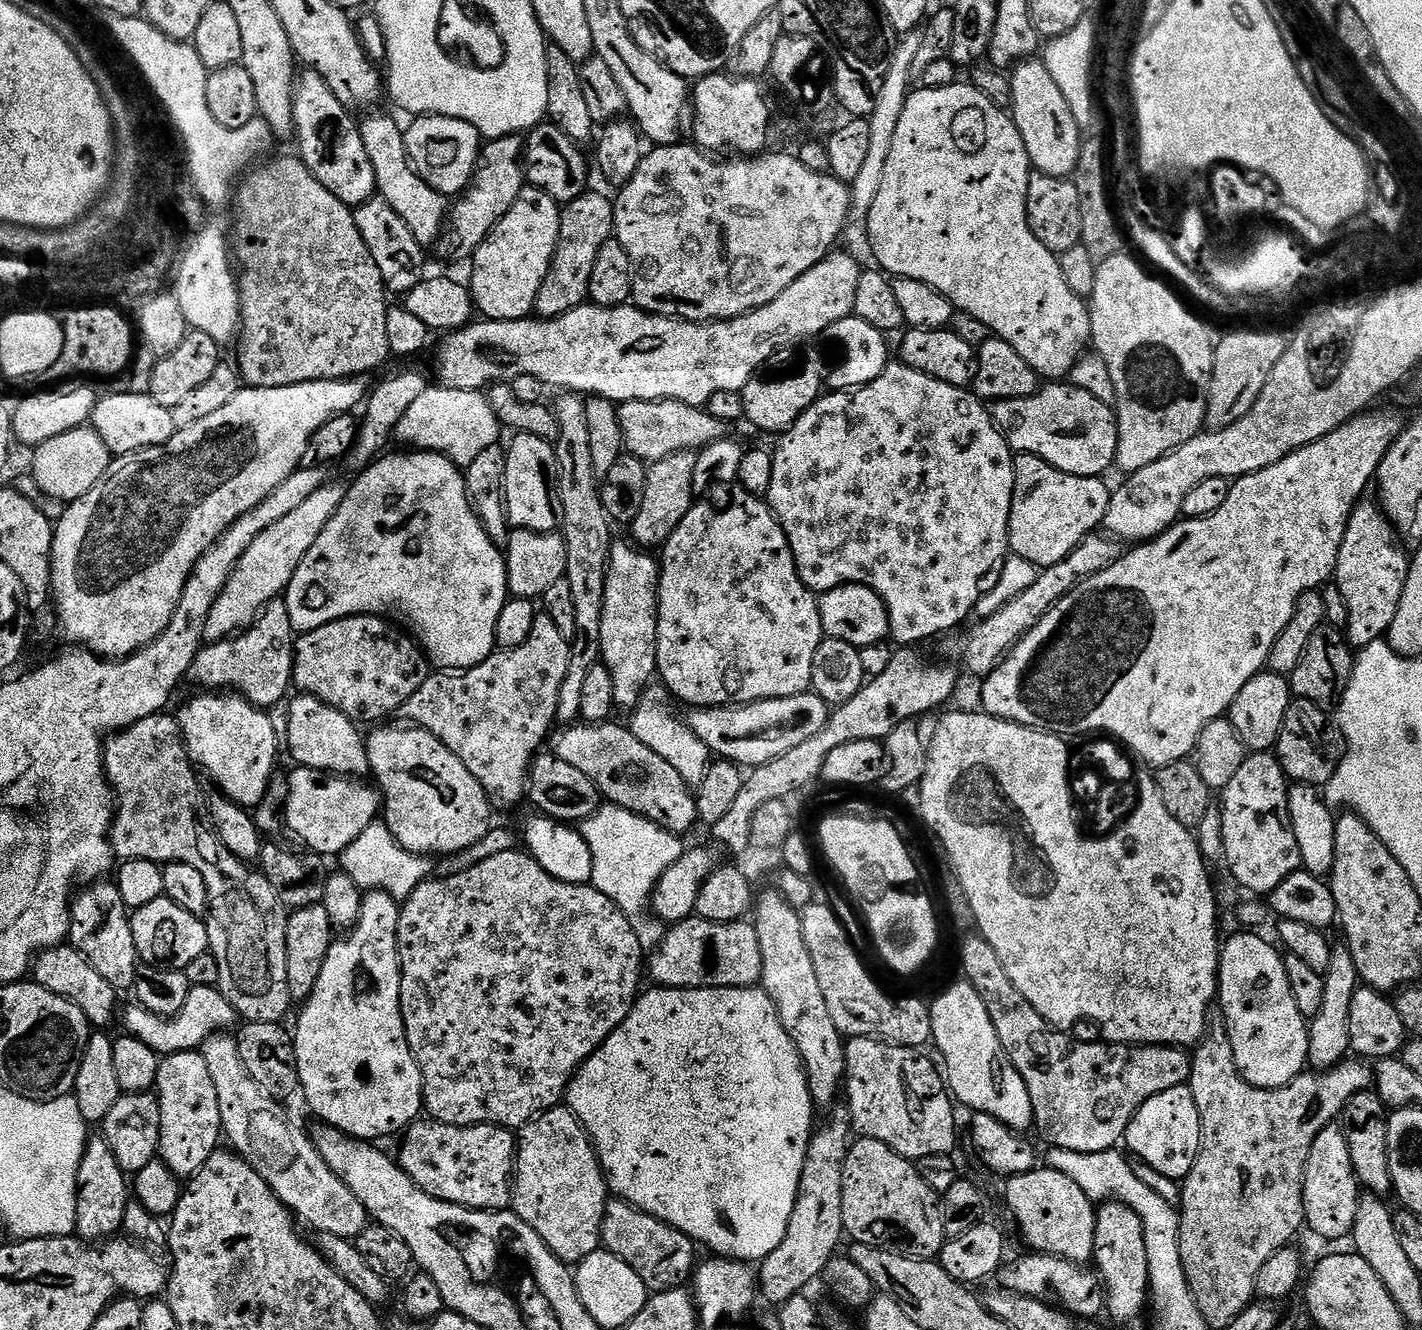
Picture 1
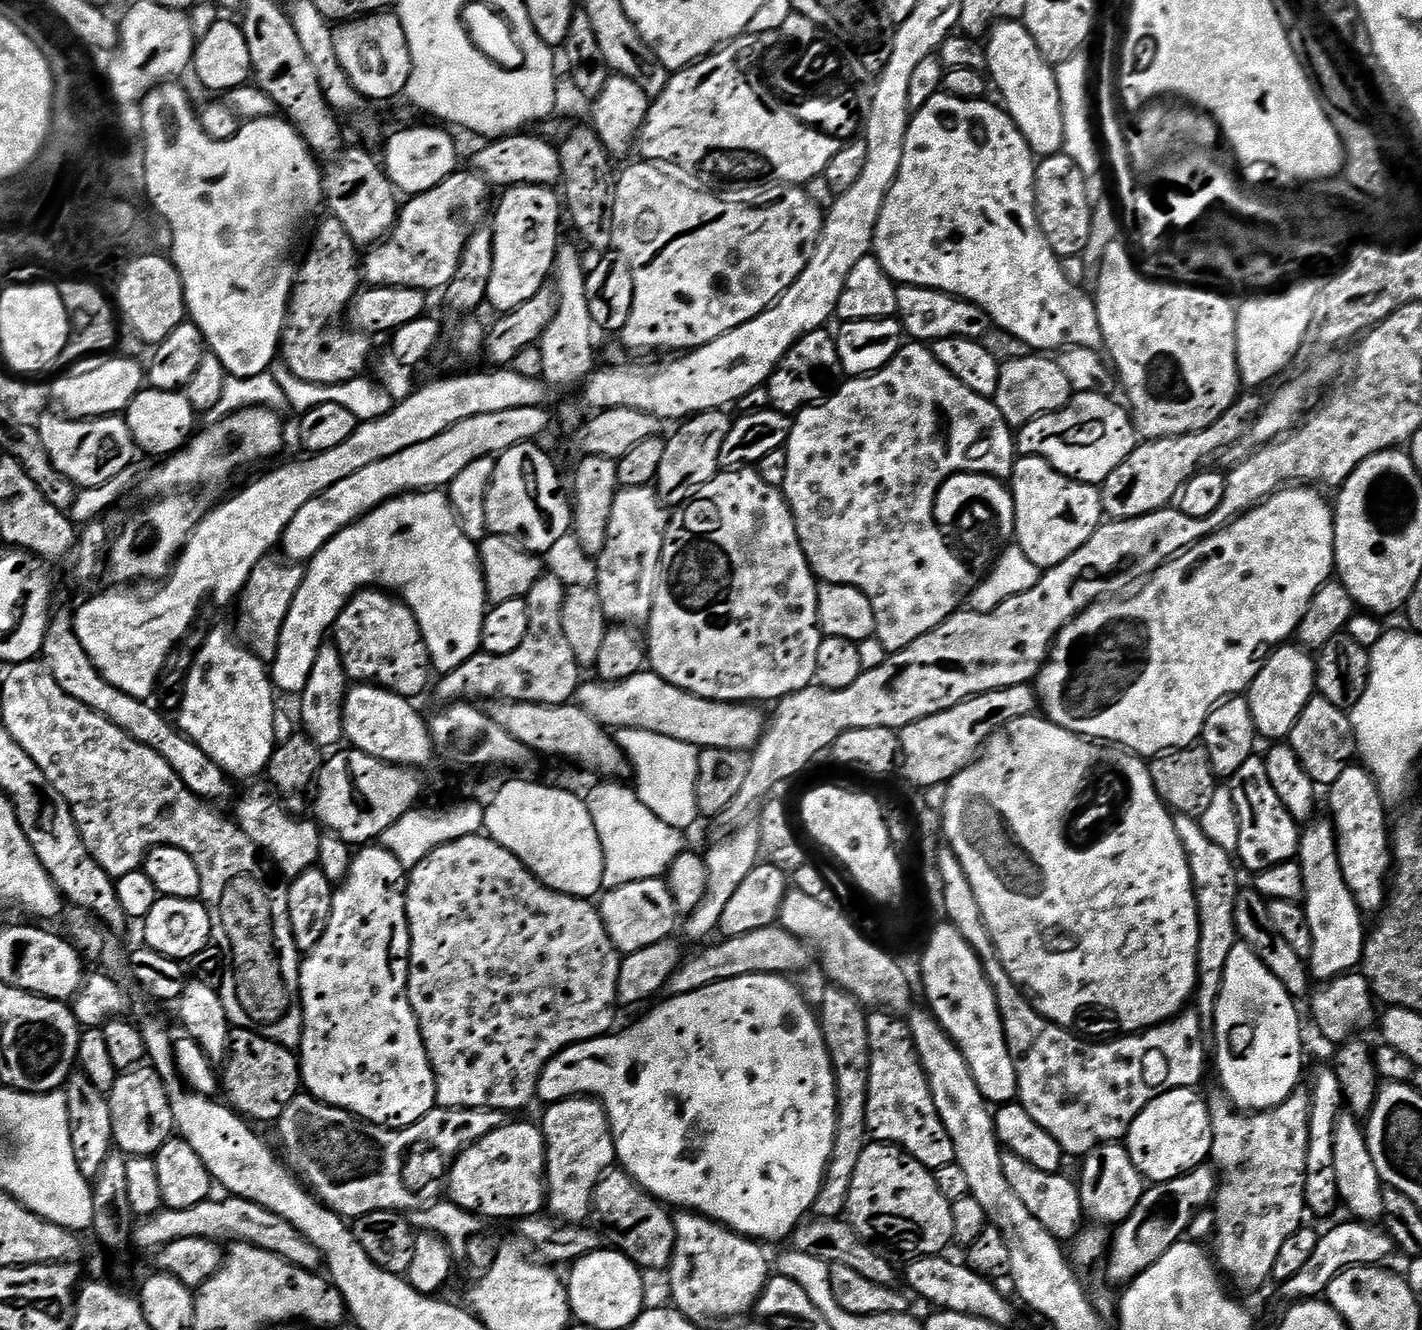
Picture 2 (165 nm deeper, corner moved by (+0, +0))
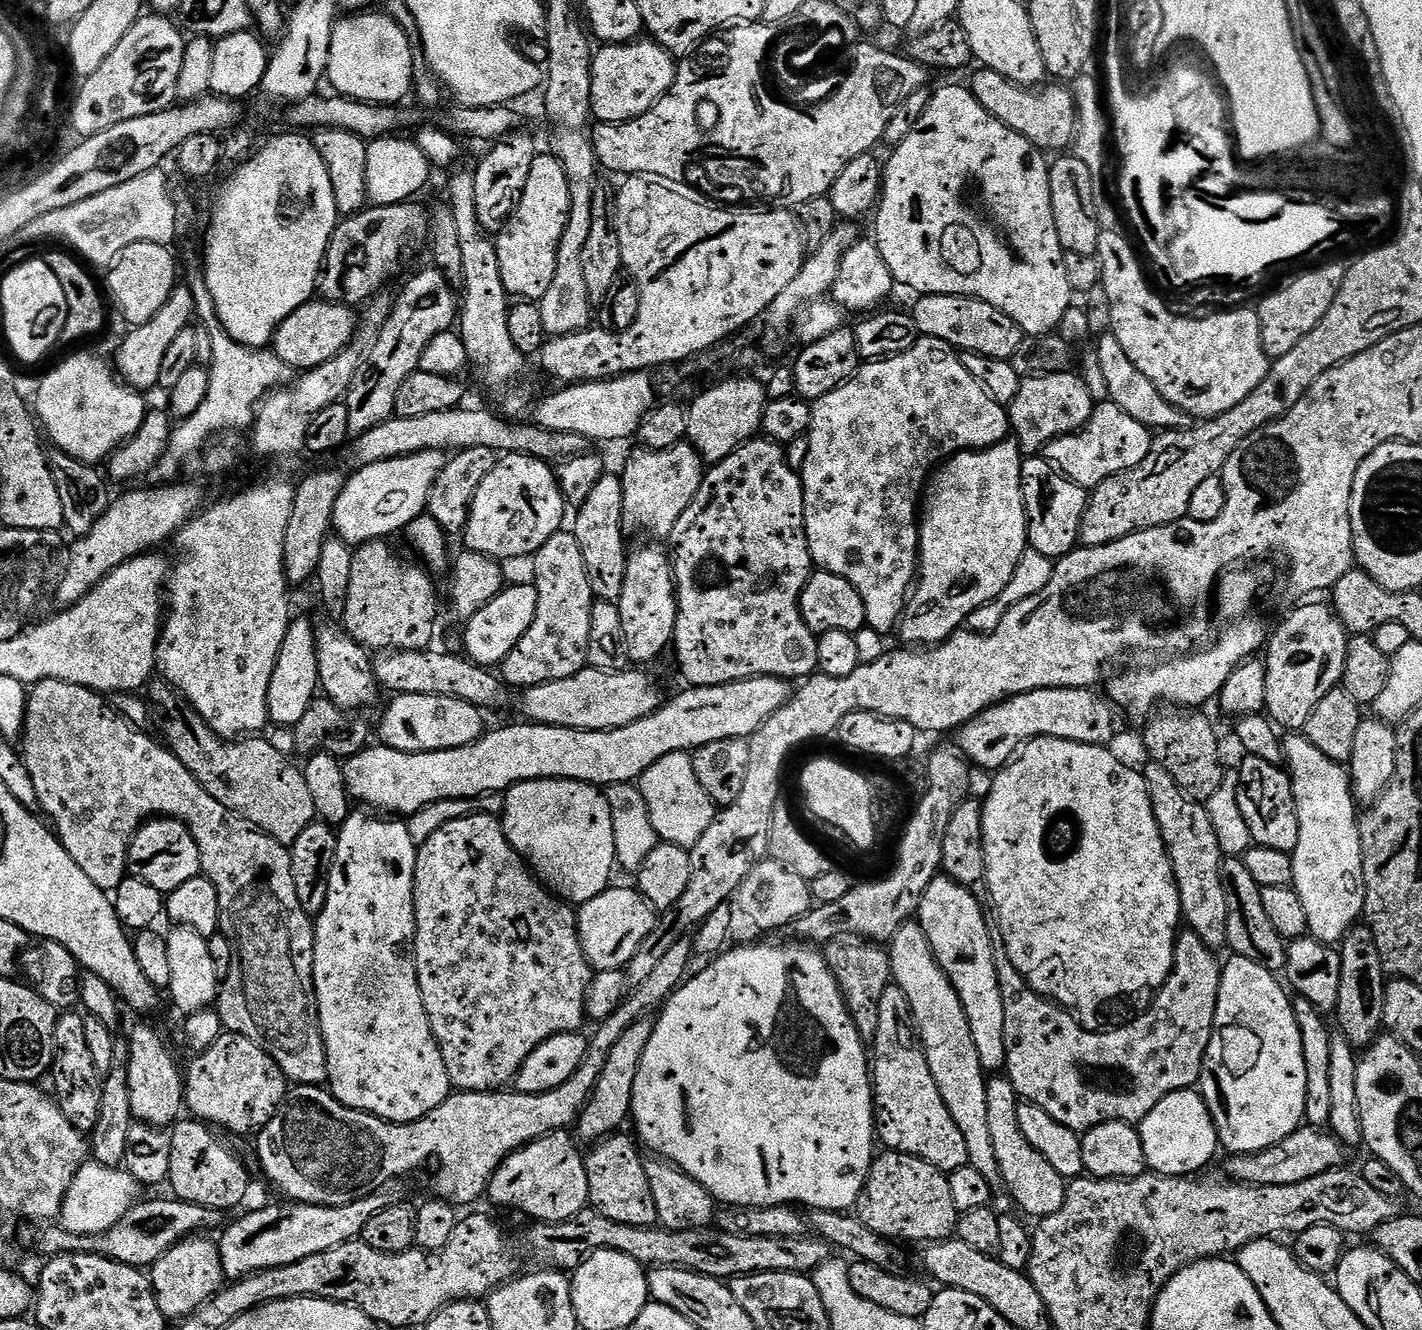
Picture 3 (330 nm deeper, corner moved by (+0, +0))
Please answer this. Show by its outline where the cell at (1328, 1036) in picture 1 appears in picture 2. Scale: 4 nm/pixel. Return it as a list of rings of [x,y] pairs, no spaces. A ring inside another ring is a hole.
[[[1313,819],[1303,829],[1298,863],[1304,879],[1304,913],[1310,922],[1311,937],[1314,938],[1314,950],[1306,963],[1313,981],[1327,982],[1361,967],[1366,927],[1365,917],[1356,905],[1350,886],[1346,886],[1344,881],[1336,845],[1336,829],[1332,827],[1331,819],[1320,819]]]

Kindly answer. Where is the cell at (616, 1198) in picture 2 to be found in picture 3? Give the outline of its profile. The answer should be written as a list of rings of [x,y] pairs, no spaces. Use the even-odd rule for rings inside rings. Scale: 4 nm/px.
[[[624,1134],[604,1137],[593,1147],[596,1149],[592,1153],[587,1153],[584,1165],[588,1179],[588,1203],[598,1214],[610,1218],[610,1222],[622,1222],[622,1226],[639,1228],[653,1227],[657,1218],[654,1194],[650,1194],[650,1182],[646,1178],[645,1157],[640,1156],[641,1149],[634,1143],[631,1135],[620,1135]]]

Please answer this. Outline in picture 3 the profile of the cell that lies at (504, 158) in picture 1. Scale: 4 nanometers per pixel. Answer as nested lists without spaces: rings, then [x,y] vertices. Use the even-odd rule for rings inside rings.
[[[420,202],[368,206],[362,212],[341,219],[330,238],[324,270],[320,274],[319,295],[333,304],[363,305],[383,289],[380,288],[383,284],[390,283],[399,274],[404,255],[420,247],[423,249],[428,239],[430,212],[416,203]]]

